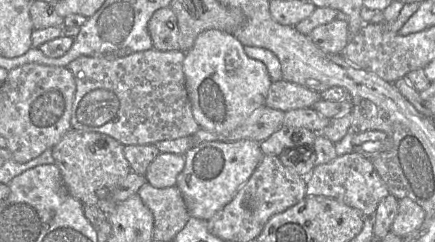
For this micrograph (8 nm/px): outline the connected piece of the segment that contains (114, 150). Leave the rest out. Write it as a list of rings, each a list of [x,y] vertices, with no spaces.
[[[70,129],[52,148],[52,155],[71,196],[83,205],[96,206],[108,215],[119,204],[114,200],[115,189],[132,171],[123,150],[124,145],[109,135]]]

